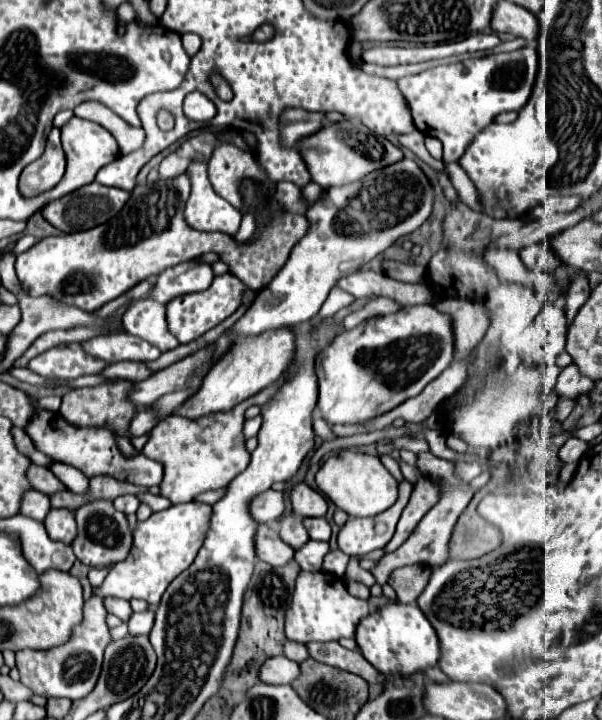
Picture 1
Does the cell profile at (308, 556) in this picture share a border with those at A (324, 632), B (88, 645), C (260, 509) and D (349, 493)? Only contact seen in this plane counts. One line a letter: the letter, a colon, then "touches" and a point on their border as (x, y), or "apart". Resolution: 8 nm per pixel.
A: touches (311, 571)
B: apart
C: apart
D: apart

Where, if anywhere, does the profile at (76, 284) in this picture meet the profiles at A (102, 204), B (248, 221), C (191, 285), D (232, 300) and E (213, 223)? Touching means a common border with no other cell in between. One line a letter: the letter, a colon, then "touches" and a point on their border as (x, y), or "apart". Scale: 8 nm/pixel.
A: touches (101, 223)
B: touches (243, 241)
C: touches (175, 265)
D: touches (239, 279)
E: touches (185, 217)

